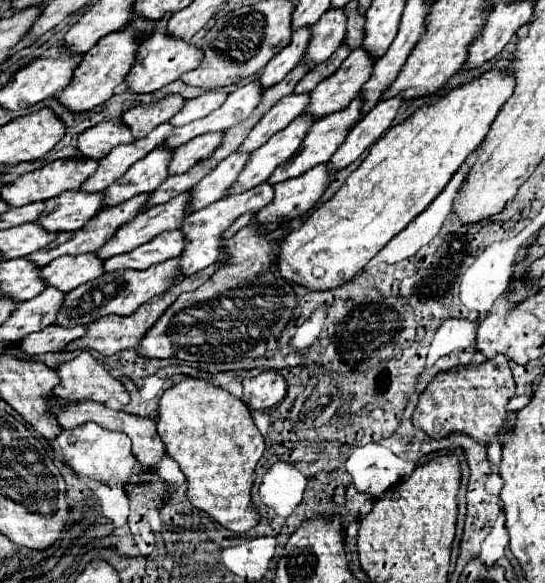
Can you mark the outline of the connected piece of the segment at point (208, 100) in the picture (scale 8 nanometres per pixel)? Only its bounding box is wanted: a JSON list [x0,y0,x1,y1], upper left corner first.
[169,90,227,126]

